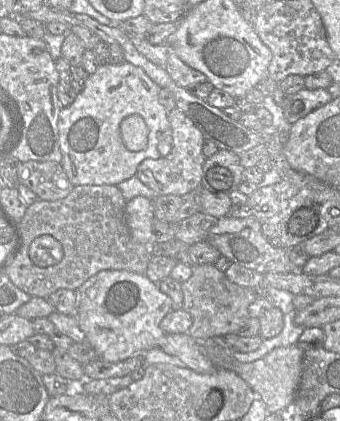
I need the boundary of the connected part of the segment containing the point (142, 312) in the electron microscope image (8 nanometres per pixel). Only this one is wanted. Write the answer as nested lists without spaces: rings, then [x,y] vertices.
[[[104,270],[90,277],[75,291],[79,327],[97,357],[103,361],[120,362],[135,355],[144,355],[149,349],[161,345],[165,333],[160,322],[172,311],[172,300],[146,274]]]

